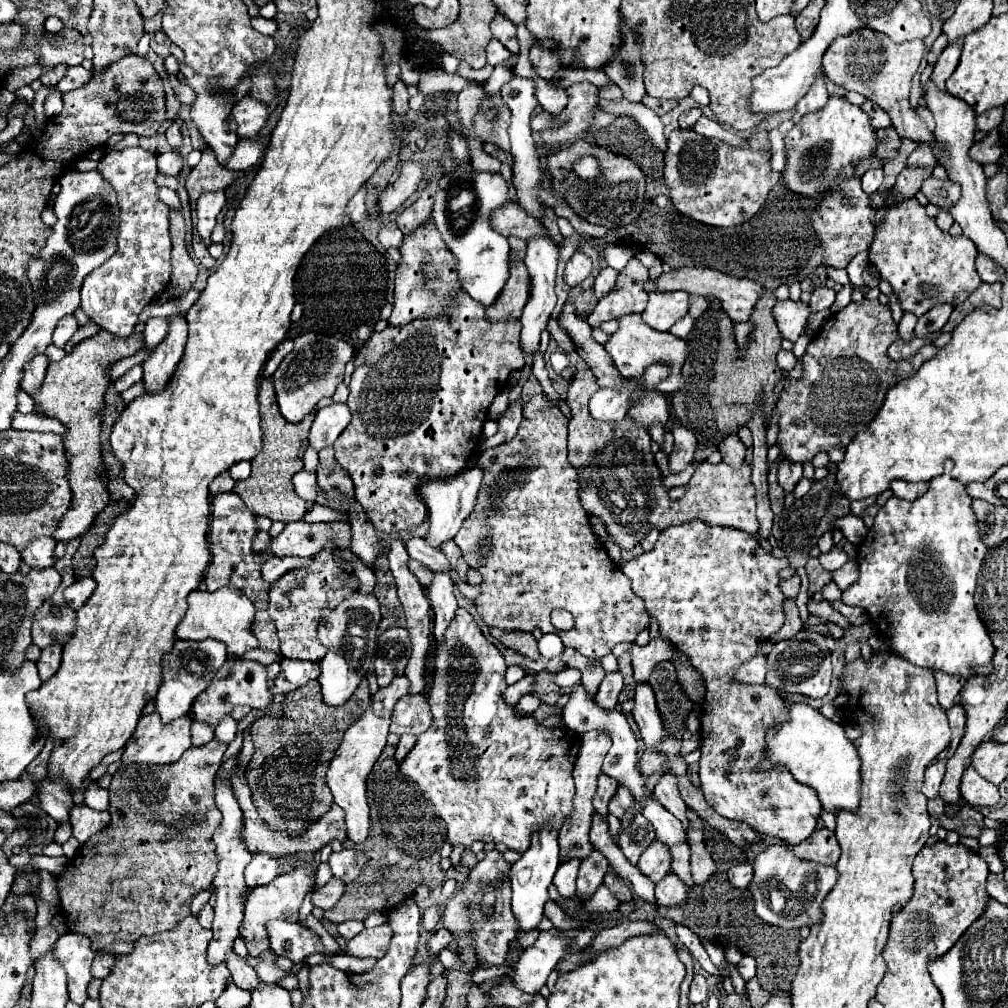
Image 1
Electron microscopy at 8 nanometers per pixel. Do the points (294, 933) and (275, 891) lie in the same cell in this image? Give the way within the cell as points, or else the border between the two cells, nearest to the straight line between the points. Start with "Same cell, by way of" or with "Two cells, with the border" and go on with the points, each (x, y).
Two cells, with the border (270, 949), (271, 944), (269, 941), (269, 934), (266, 928), (268, 922), (271, 922), (272, 920), (285, 920), (286, 922), (296, 923), (300, 920)

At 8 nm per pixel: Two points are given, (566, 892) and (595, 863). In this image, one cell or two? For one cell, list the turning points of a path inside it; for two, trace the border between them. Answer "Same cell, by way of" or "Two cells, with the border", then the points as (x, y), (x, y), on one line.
Two cells, with the border (577, 893), (576, 880), (582, 860)

